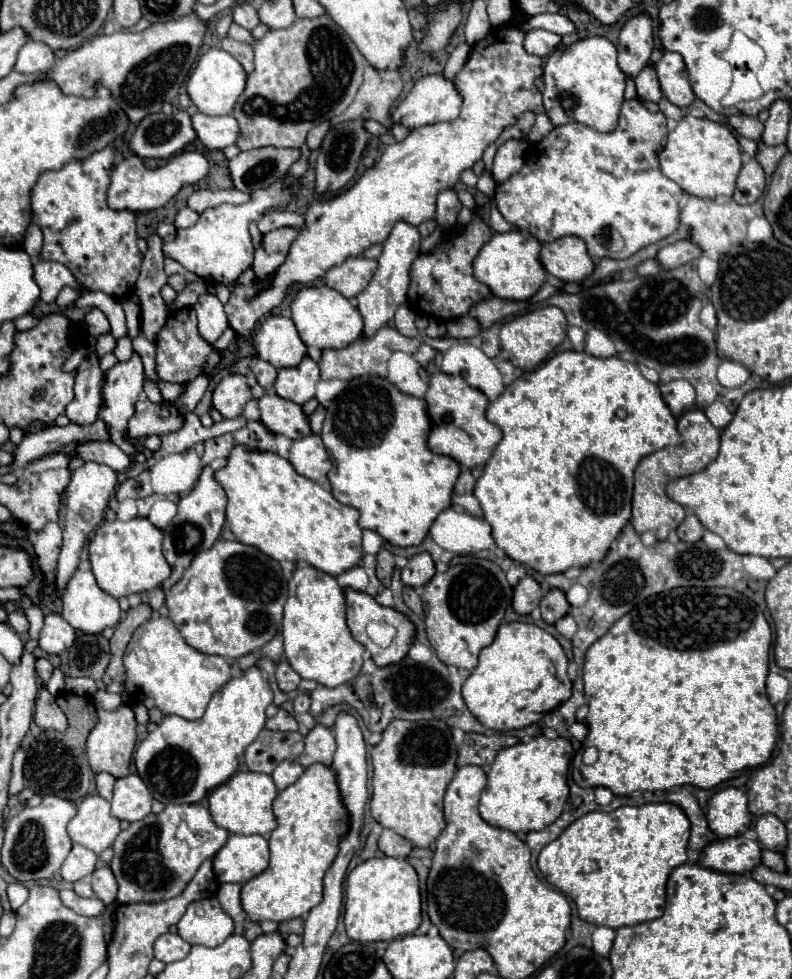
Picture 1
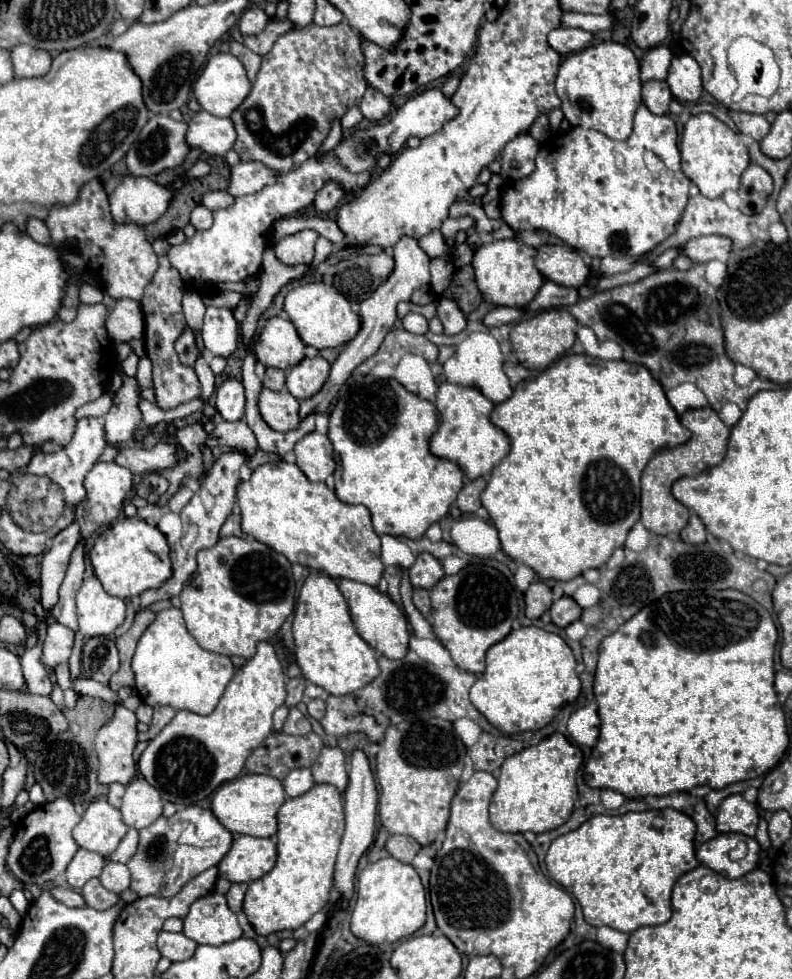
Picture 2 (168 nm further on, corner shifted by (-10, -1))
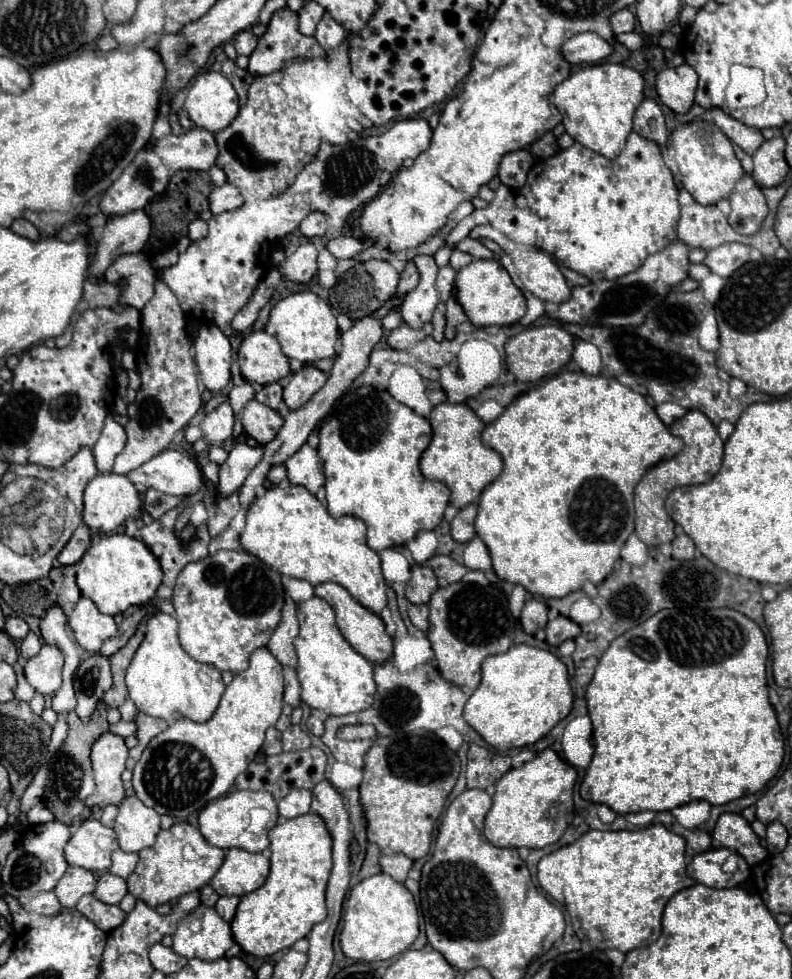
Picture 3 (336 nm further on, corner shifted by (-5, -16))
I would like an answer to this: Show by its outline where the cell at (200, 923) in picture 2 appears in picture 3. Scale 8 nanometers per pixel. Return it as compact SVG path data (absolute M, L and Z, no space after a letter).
M200 904L196 910L186 914L178 922L178 930L172 936L172 950L184 958L218 960L234 944L230 924L208 908Z

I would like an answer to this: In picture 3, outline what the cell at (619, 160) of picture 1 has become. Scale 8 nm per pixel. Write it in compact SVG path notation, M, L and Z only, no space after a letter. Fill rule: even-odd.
M636 132L628 136L626 146L616 160L608 160L575 141L570 148L560 150L550 160L536 163L522 188L509 189L501 185L496 190L494 200L494 228L504 232L514 242L536 246L548 252L566 268L590 280L616 280L638 270L650 254L660 252L666 248L666 244L670 244L670 240L676 240L676 224L680 216L678 188L674 184L672 172L662 160L660 148ZM503 191L510 192L510 197L504 203L501 201Z

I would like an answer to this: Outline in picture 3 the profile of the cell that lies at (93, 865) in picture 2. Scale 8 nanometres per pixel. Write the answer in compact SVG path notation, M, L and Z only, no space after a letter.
M70 866L66 870L66 874L60 878L60 882L56 884L54 892L56 892L56 896L64 908L74 908L76 902L84 894L92 894L94 888L96 888L96 878L90 870Z

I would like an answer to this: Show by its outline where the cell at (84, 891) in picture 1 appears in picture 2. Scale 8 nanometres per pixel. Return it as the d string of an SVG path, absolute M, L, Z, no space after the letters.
M97 879L87 881L87 883L83 885L81 893L83 893L83 897L85 897L87 905L89 905L89 907L93 907L93 909L99 909L99 911L109 909L109 907L111 907L111 905L115 905L115 901L119 899L119 895L115 895L115 893L107 891L107 889L97 881Z

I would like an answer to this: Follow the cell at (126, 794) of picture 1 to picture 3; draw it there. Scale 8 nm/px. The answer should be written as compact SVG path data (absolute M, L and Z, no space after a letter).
M136 796L124 798L118 806L114 832L124 852L140 852L156 842L156 834L160 832L160 816Z

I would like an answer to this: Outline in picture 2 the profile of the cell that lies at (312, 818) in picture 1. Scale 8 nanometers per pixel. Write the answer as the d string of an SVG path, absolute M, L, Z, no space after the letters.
M317 783L307 793L287 799L279 807L277 821L279 821L277 863L267 875L249 883L249 889L245 893L245 903L243 903L243 911L259 935L269 935L269 933L283 931L283 929L297 929L329 903L331 885L333 885L333 867L335 867L341 837L343 837L343 797L341 797L341 791L335 785Z

